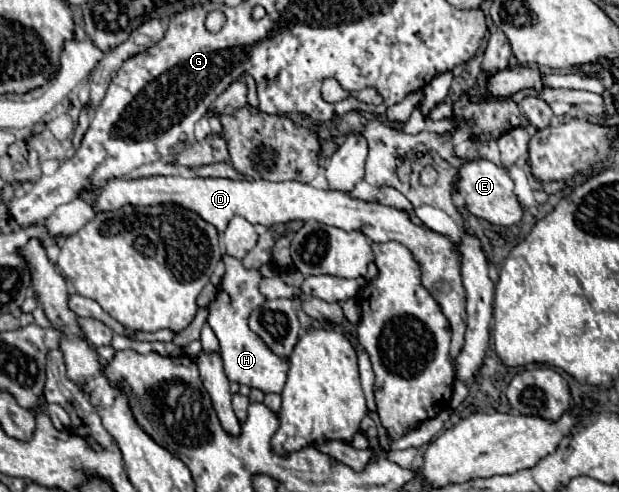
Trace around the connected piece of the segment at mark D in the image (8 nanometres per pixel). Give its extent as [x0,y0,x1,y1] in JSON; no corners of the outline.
[79,177,465,369]

